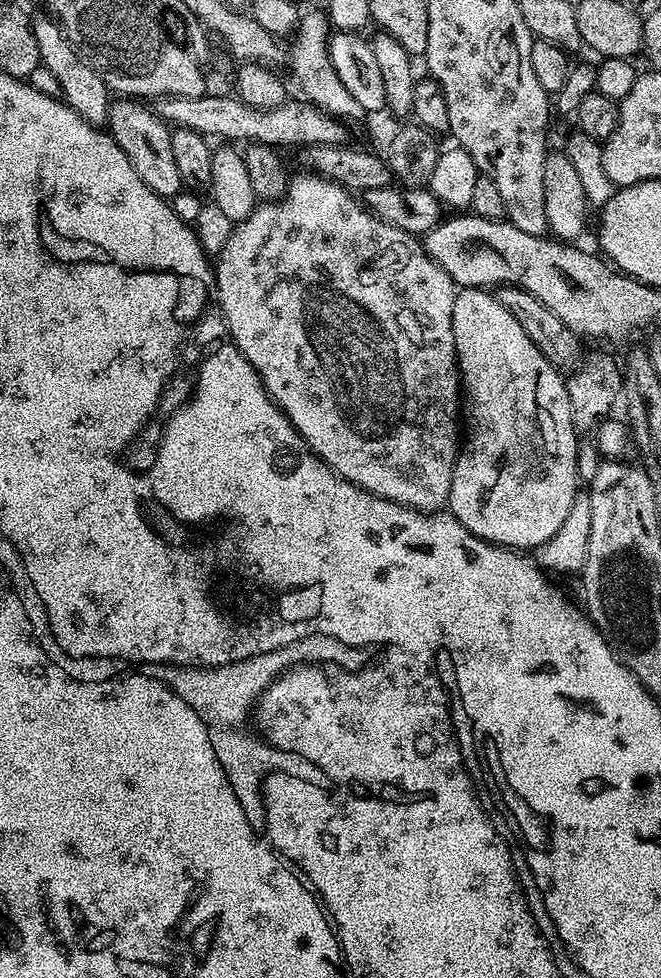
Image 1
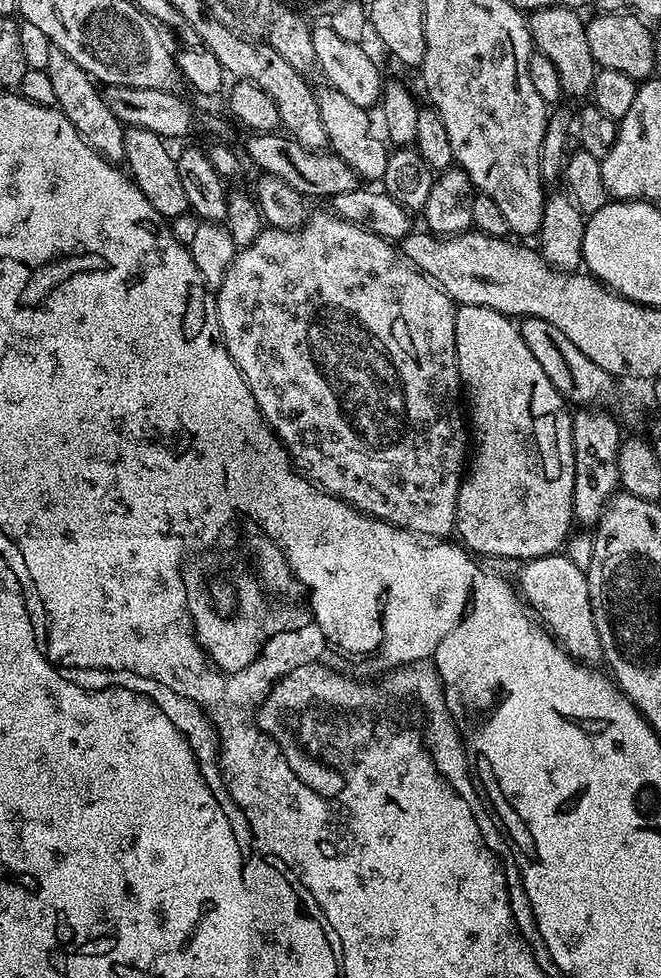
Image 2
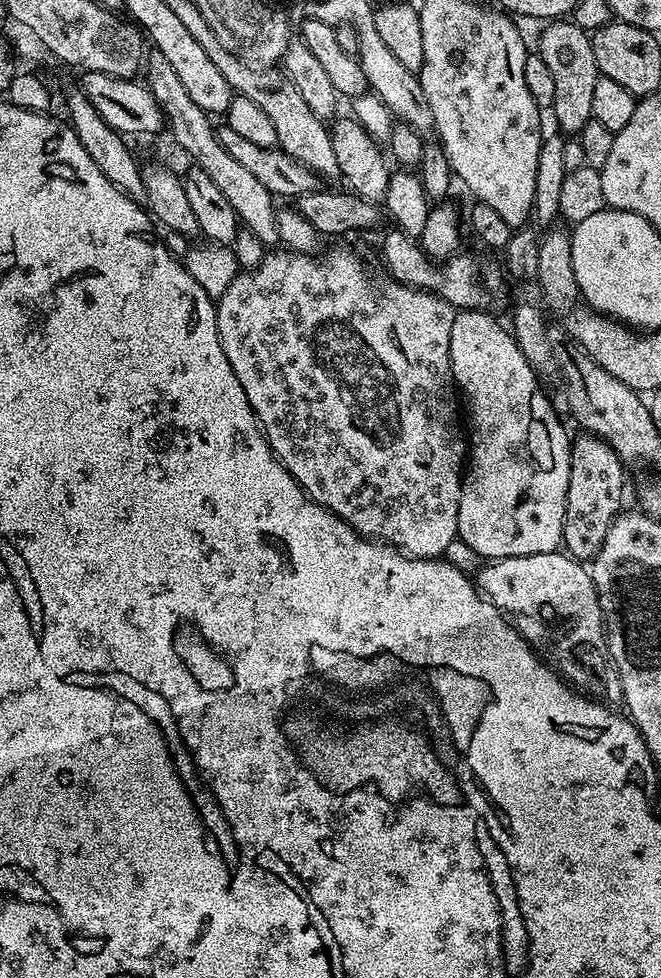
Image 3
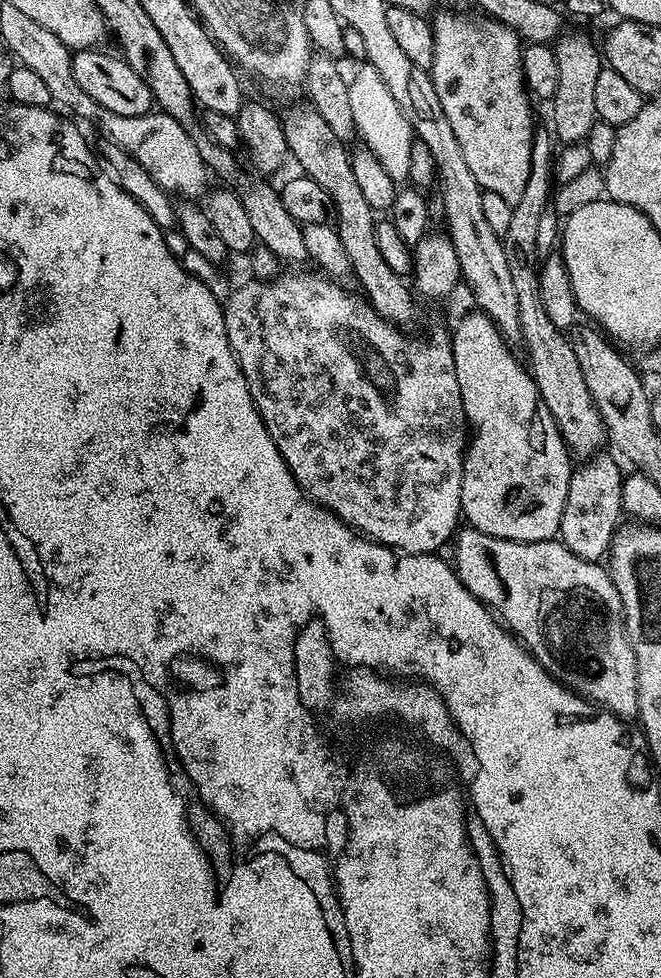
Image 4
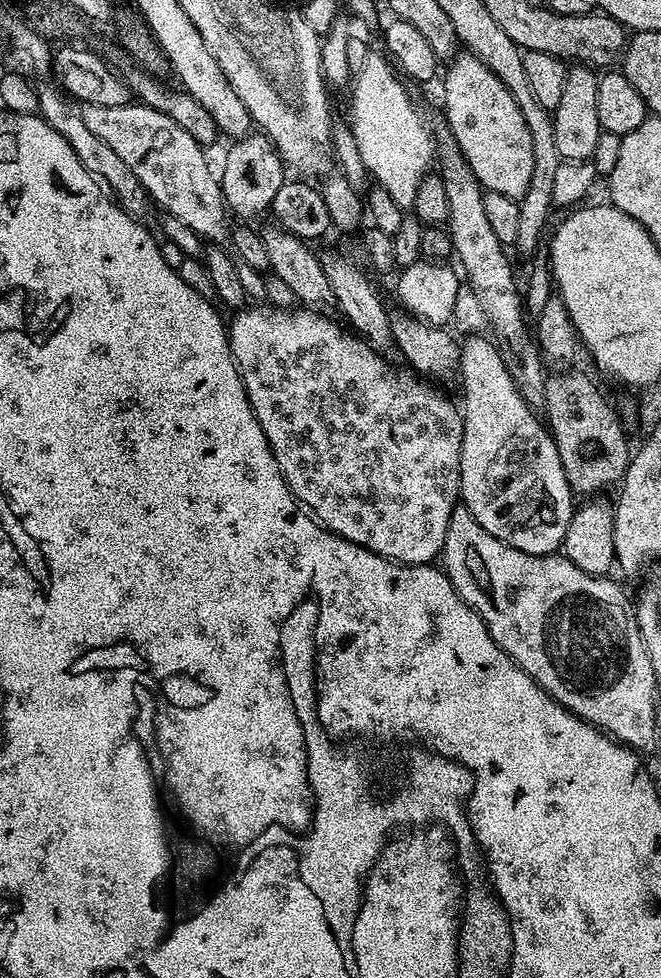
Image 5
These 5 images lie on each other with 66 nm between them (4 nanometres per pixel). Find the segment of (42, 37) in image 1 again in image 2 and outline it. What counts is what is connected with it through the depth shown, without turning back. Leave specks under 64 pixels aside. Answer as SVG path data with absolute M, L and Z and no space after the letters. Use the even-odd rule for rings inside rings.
M51 47L44 62L44 69L53 83L56 105L71 124L80 132L80 136L100 155L112 163L121 163L124 157L125 129L115 114L109 110L103 93L89 76L72 58ZM98 89L98 90L97 90Z

